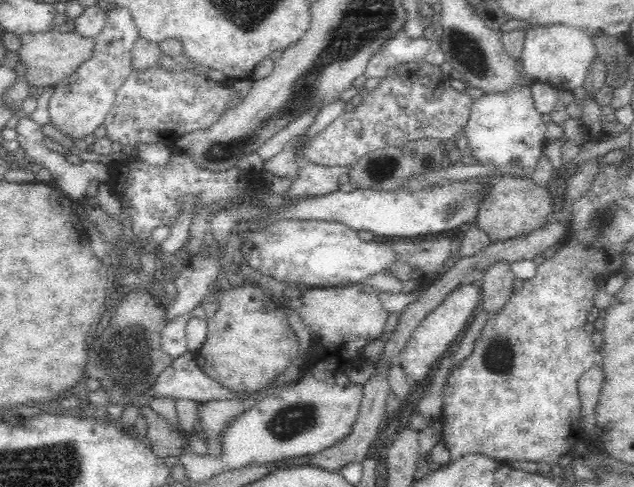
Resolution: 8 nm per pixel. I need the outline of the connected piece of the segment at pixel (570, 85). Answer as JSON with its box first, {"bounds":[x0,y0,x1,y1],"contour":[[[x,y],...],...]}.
{"bounds":[518,25,597,90],"contour":[[[548,25],[526,31],[524,47],[518,57],[522,72],[534,82],[550,82],[557,90],[572,90],[583,85],[590,64],[597,55],[591,31],[580,31],[574,26]]]}

